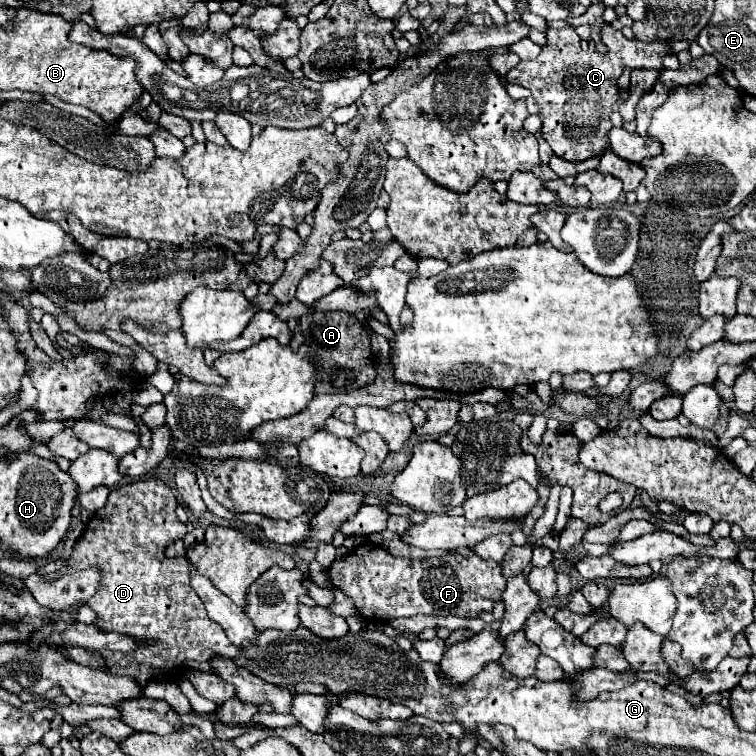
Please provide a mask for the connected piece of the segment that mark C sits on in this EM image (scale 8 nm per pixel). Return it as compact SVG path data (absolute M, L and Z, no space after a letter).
M607 23L601 29L601 39L609 47L607 55L599 55L593 41L587 41L587 49L583 49L575 27L547 29L547 45L539 57L521 61L505 77L509 83L519 83L531 89L543 121L543 139L567 161L583 161L605 151L607 133L611 129L609 115L613 103L619 99L617 79L623 75L623 69L655 69L657 73L663 73L663 59L673 53L667 41L645 43L627 39Z

